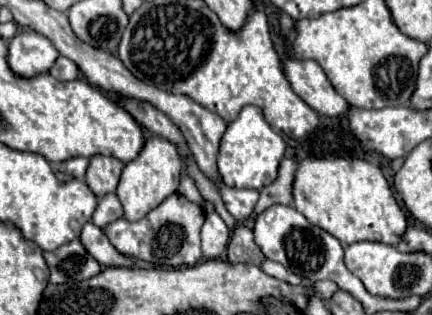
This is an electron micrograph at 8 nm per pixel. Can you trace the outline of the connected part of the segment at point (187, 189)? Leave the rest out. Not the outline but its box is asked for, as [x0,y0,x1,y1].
[178,171,204,207]

